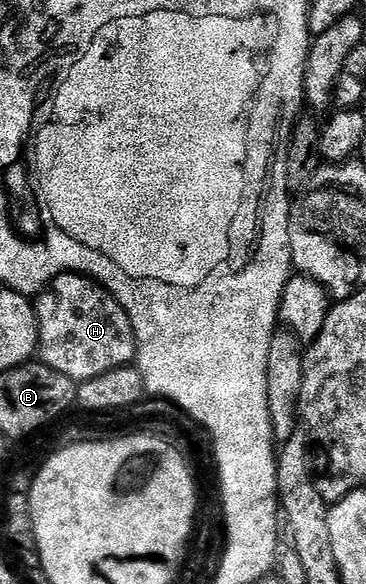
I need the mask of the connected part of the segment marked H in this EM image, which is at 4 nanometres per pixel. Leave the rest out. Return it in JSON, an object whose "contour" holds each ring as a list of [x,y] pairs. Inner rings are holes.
{"contour":[[[60,274],[35,299],[40,322],[39,361],[70,376],[77,384],[98,378],[136,361],[136,333],[124,305],[95,278],[86,274]]]}

